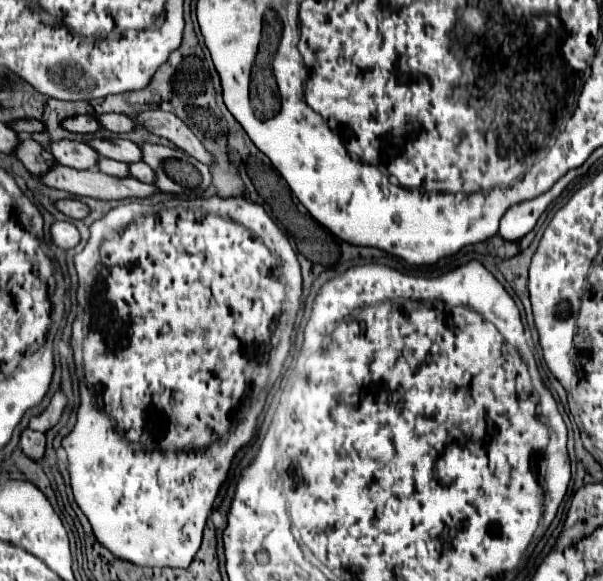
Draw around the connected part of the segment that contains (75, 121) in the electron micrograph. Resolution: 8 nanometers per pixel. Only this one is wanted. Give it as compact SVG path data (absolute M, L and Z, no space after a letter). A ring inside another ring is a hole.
M76 115L76 117L68 117L60 123L64 129L72 131L72 133L94 133L100 129L98 121L94 119L94 115Z

